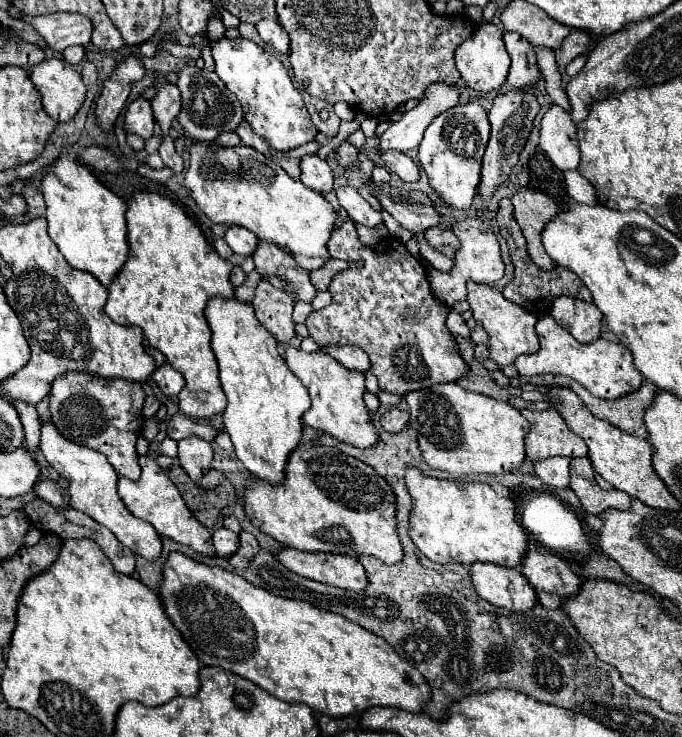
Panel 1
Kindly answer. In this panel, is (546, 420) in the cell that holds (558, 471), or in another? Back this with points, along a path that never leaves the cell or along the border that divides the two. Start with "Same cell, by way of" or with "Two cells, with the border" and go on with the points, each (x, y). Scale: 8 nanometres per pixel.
Two cells, with the border (533, 462), (537, 462), (541, 459), (548, 459), (549, 457), (556, 456), (570, 458)

